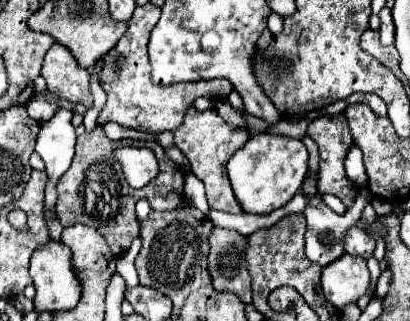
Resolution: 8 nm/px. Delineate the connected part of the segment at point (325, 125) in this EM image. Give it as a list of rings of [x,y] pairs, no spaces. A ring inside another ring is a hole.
[[[340,113],[340,115],[324,115],[324,117],[318,117],[314,119],[310,125],[308,125],[308,135],[318,143],[318,149],[320,149],[320,173],[318,173],[318,193],[332,193],[336,197],[342,199],[342,203],[346,207],[352,207],[356,195],[358,195],[358,187],[352,179],[346,177],[346,171],[344,171],[344,161],[346,161],[346,155],[352,147],[352,133],[348,129],[348,121],[346,121],[346,115]]]

